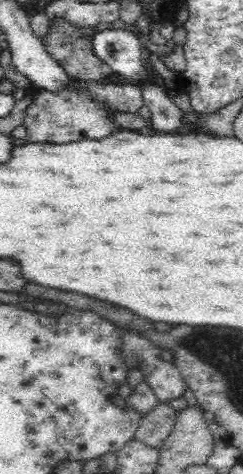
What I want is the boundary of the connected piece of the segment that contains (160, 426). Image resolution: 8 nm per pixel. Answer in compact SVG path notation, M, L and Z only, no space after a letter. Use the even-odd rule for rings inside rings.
M168 403L157 404L151 412L141 419L137 430L134 432L132 440L143 442L143 444L159 450L168 436L169 432L173 430L176 412Z

